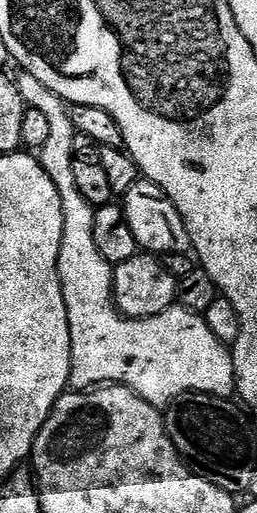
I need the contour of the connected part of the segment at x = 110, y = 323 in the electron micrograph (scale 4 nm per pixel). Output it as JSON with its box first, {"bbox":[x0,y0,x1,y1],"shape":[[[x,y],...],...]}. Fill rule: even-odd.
{"bbox":[17,74,236,409],"shape":[[[23,74],[17,83],[21,90],[21,98],[28,108],[41,110],[49,120],[49,138],[37,155],[43,164],[45,174],[53,178],[53,186],[57,186],[57,194],[61,194],[61,208],[65,218],[63,237],[61,238],[61,254],[59,255],[59,277],[61,290],[65,298],[65,310],[69,318],[69,334],[71,335],[71,379],[70,387],[75,390],[90,390],[100,386],[122,386],[132,388],[145,402],[157,409],[166,409],[184,392],[207,392],[211,396],[231,398],[236,395],[235,358],[232,349],[222,344],[209,330],[206,319],[198,312],[191,312],[182,306],[165,310],[160,316],[144,320],[130,320],[123,316],[115,306],[113,294],[113,265],[102,257],[94,241],[94,218],[96,208],[85,202],[81,190],[77,190],[77,181],[73,179],[73,138],[76,130],[71,121],[68,105],[53,90],[41,86],[37,78]]]}

